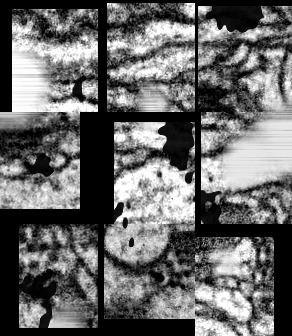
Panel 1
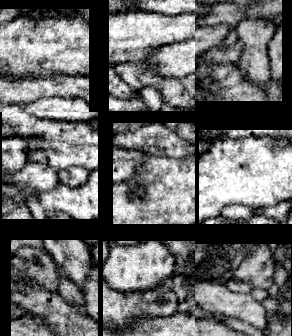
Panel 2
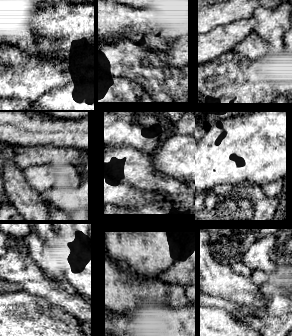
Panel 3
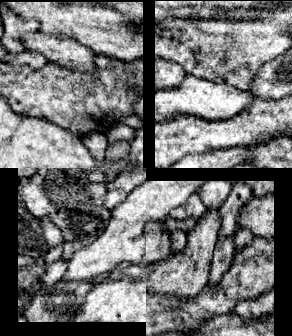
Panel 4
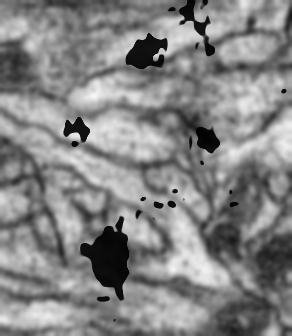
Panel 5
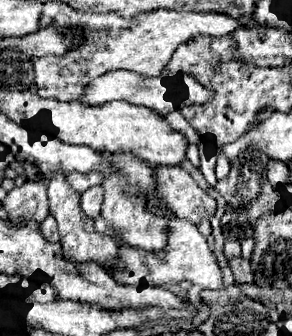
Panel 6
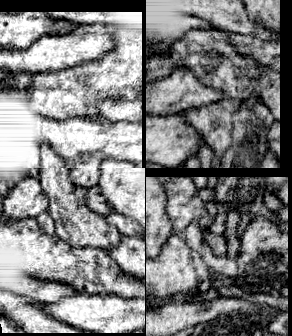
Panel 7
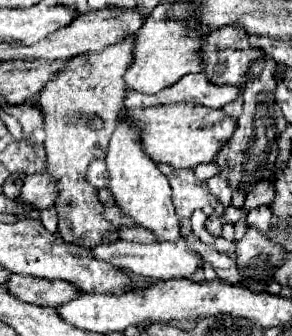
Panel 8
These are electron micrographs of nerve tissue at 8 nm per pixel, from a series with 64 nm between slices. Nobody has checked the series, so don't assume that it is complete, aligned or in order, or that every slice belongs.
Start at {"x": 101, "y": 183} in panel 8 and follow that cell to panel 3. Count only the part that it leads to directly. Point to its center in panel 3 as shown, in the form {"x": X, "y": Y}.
{"x": 43, "y": 178}

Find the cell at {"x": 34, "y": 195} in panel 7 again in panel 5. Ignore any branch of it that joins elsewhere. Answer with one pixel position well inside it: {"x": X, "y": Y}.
{"x": 10, "y": 204}

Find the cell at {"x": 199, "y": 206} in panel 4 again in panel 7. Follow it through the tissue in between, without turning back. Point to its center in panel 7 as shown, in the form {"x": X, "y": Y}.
{"x": 95, "y": 201}

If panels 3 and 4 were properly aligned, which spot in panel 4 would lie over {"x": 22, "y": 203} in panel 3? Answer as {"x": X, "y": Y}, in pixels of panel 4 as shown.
{"x": 237, "y": 218}

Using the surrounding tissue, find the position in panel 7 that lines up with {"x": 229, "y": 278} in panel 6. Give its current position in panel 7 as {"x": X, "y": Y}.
{"x": 217, "y": 285}

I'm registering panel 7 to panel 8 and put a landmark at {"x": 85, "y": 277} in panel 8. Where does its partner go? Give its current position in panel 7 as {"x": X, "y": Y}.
{"x": 92, "y": 277}

